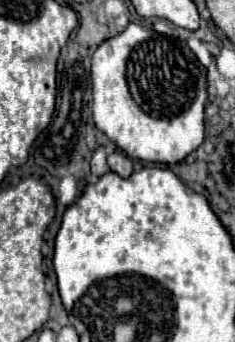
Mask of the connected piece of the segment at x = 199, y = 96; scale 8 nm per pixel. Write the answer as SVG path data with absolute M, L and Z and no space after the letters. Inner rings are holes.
M130 24L122 34L106 40L92 56L92 118L96 126L132 160L152 164L178 164L204 140L206 68L198 62L184 38L160 36L140 24Z

